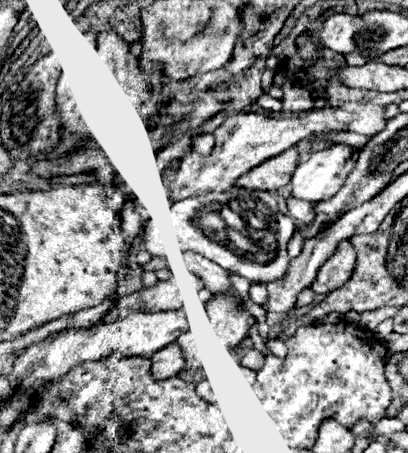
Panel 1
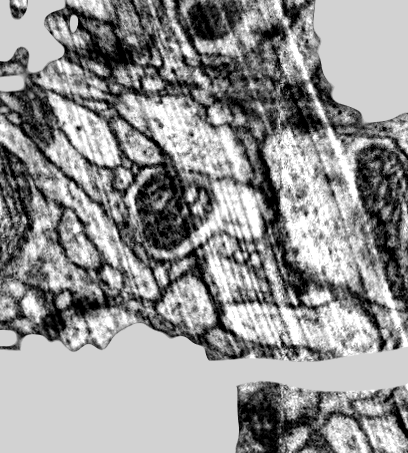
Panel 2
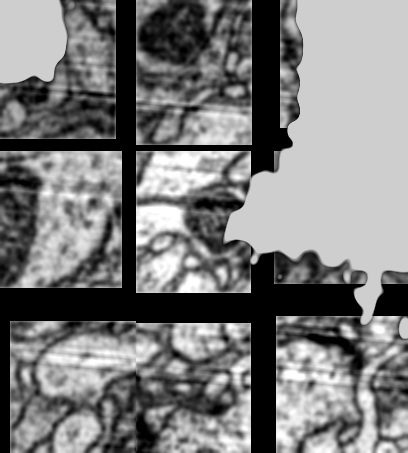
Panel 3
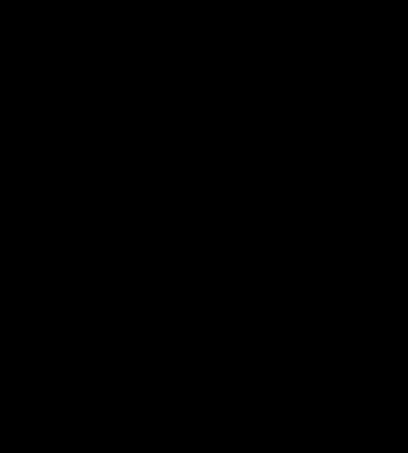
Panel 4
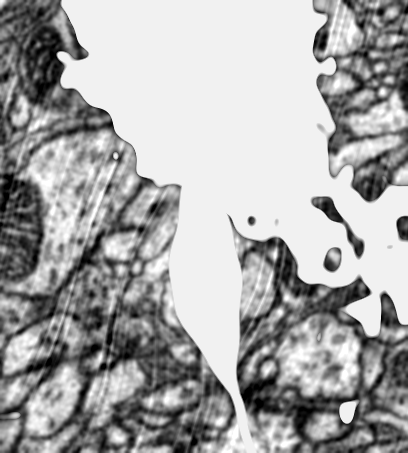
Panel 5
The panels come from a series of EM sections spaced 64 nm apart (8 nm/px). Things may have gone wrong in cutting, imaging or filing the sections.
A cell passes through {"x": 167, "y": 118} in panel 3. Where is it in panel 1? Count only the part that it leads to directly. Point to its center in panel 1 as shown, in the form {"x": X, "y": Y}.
{"x": 203, "y": 145}

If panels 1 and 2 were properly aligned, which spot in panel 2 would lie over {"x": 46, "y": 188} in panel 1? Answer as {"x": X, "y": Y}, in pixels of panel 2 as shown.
{"x": 328, "y": 136}

